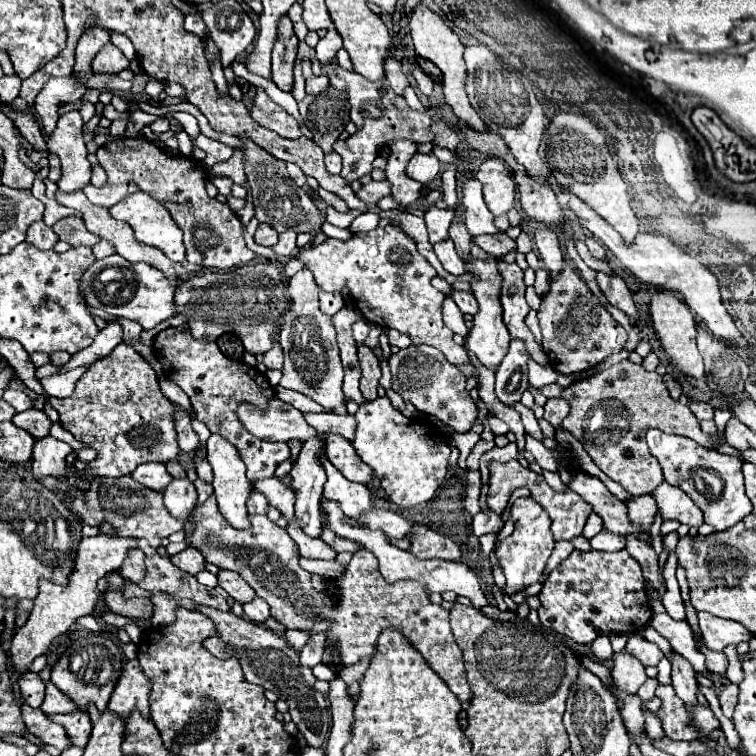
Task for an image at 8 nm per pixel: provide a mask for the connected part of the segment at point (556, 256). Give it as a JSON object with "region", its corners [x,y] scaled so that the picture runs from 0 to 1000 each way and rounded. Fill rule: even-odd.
{"region":[[[716,302],[708,307],[705,315],[724,360],[729,365],[739,362],[739,357],[745,354],[745,333],[742,333],[742,320],[737,307],[731,302]]]}

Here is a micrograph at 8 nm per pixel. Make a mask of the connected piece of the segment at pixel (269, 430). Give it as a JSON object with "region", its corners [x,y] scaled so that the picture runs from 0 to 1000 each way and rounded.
{"region":[[[358,526],[353,542],[343,542],[335,534],[319,534],[313,550],[319,561],[345,582],[382,585],[390,579],[396,585],[406,585],[409,579],[422,577],[419,569],[403,558],[396,542],[369,526]]]}

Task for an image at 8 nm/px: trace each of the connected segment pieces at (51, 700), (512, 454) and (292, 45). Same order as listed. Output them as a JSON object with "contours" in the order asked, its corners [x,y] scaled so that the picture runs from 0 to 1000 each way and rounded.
{"contours":[[[[62,902],[62,913],[60,913],[60,944],[73,944],[73,942],[99,942],[102,931],[97,926],[91,926],[91,921],[81,918],[67,902]]],[[[673,585],[673,587],[665,593],[653,591],[651,597],[643,598],[635,607],[634,623],[636,624],[636,635],[639,642],[647,638],[647,622],[646,614],[652,608],[661,608],[668,612],[676,608],[684,608],[690,616],[700,619],[698,610],[687,601],[684,587]]],[[[377,19],[366,32],[366,56],[361,58],[361,108],[385,122],[388,116],[388,85],[393,74],[393,48],[388,42],[388,32]]]]}

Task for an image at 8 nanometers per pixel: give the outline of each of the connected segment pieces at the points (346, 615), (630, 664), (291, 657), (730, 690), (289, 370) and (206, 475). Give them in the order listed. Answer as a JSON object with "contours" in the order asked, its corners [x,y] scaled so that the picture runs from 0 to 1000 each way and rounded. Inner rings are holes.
{"contours":[[[[279,653],[269,667],[258,669],[250,688],[245,688],[242,701],[250,709],[247,722],[266,728],[276,746],[319,759],[337,786],[356,799],[358,815],[377,831],[411,833],[414,839],[433,836],[435,847],[446,849],[454,881],[470,878],[480,868],[491,870],[504,833],[520,828],[541,844],[541,849],[560,865],[565,878],[589,899],[610,929],[623,926],[626,915],[618,905],[612,865],[594,828],[594,810],[583,799],[573,799],[567,794],[567,783],[557,775],[557,770],[530,767],[528,772],[512,772],[499,754],[499,738],[488,733],[488,728],[475,728],[467,733],[459,757],[448,767],[435,770],[443,802],[433,804],[425,796],[425,783],[417,783],[411,775],[411,759],[396,749],[393,720],[382,712],[380,701],[361,693],[353,683],[332,683],[329,690],[329,701],[303,696],[287,672],[284,656]]],[[[829,860],[811,865],[811,886],[808,886],[811,902],[819,913],[829,918],[843,918],[845,907],[856,899],[853,881],[843,876],[843,870],[835,870]]],[[[263,802],[263,810],[274,812],[287,825],[287,833],[290,833],[290,841],[271,847],[271,857],[282,868],[292,868],[292,870],[313,868],[321,881],[324,899],[345,907],[348,913],[358,913],[372,926],[377,926],[382,931],[385,952],[393,958],[396,968],[403,974],[406,984],[417,989],[427,989],[438,966],[435,934],[430,921],[414,910],[417,894],[409,881],[401,881],[396,876],[396,862],[374,841],[358,836],[356,831],[345,825],[316,817],[308,810],[292,810],[274,802]]],[[[967,903],[962,906],[958,911],[959,913],[956,913],[951,918],[950,925],[951,925],[956,944],[962,950],[968,951],[972,934],[976,926],[975,922],[978,918],[978,910],[976,910],[976,906]]],[[[406,354],[396,357],[380,373],[380,397],[385,397],[385,407],[374,415],[374,429],[369,439],[369,452],[377,468],[377,484],[369,511],[398,519],[425,537],[440,540],[448,548],[459,545],[454,537],[454,484],[443,452],[443,434],[438,418],[422,410],[422,378],[414,373],[414,362]]],[[[258,601],[258,622],[261,622],[261,630],[266,632],[266,635],[271,635],[271,638],[279,638],[282,635],[282,627],[279,627],[279,616],[276,616],[276,611],[271,608],[271,606],[263,606],[261,601]]]]}

